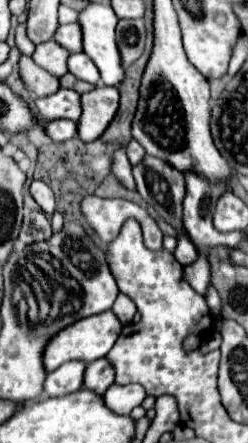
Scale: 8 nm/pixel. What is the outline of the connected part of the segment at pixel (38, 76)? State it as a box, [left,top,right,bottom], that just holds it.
[19,55,59,96]

